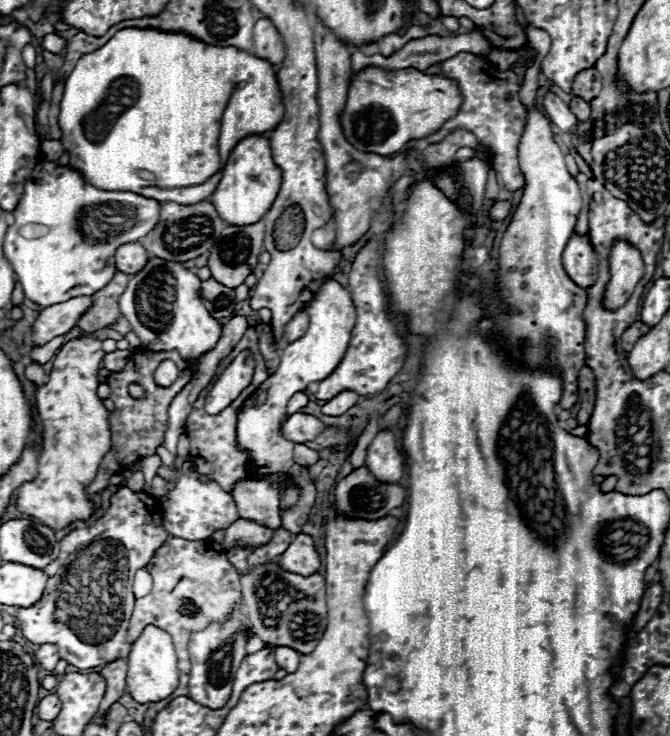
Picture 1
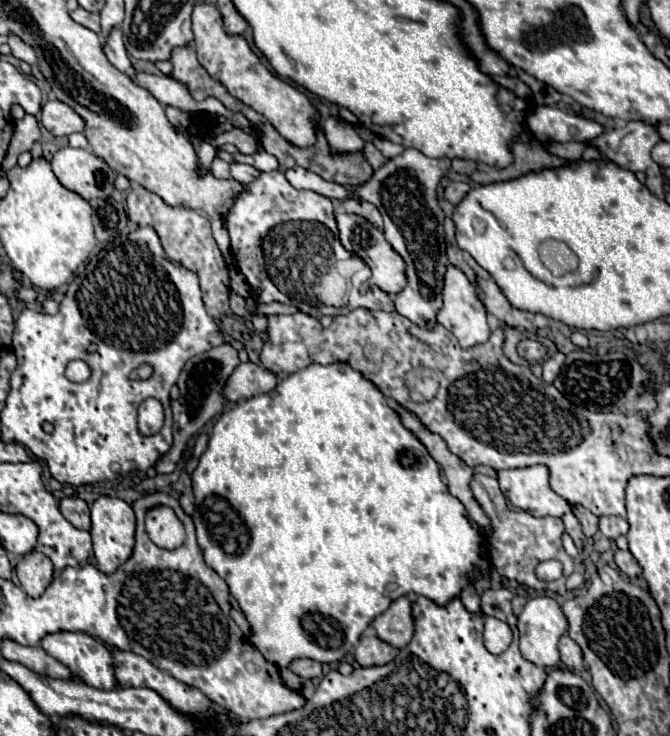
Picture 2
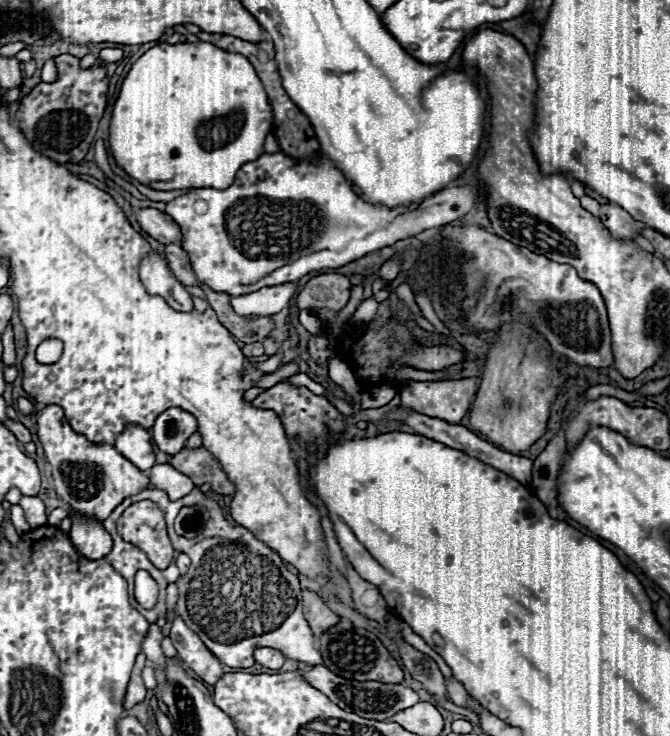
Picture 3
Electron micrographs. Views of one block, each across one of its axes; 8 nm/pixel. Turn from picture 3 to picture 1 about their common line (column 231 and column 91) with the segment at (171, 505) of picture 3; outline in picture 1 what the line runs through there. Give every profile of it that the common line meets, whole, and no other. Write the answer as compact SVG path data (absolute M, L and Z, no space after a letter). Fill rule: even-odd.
M120 486L110 499L109 506L92 524L70 530L60 540L58 572L48 578L46 590L36 604L32 604L30 608L18 608L16 612L20 634L34 644L56 644L60 658L80 670L106 664L114 658L126 658L130 652L130 644L126 640L128 622L136 602L132 594L134 574L150 562L154 552L166 542L168 536L170 534L162 526L160 510L156 514L156 510L152 508L152 496L146 492L134 492L127 486ZM62 624L66 624L74 634L62 634Z

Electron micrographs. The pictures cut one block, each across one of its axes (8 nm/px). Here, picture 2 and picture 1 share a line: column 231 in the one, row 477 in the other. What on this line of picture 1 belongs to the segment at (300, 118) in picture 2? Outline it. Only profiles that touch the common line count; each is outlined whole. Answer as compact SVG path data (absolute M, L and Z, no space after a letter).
M82 332L80 338L66 342L54 356L54 366L46 384L36 390L36 412L42 426L44 450L38 464L38 476L24 482L16 494L16 508L34 516L52 530L66 528L74 520L92 516L92 504L84 488L94 480L100 460L110 448L110 412L96 394L100 386L98 372L102 368L104 350L100 340Z

